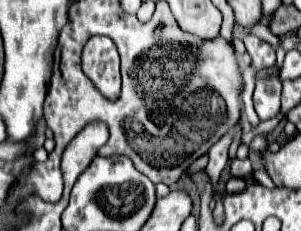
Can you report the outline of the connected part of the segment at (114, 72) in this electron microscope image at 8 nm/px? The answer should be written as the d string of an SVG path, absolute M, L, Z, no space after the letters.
M92 37L82 51L82 69L108 99L120 95L120 57L108 37Z

